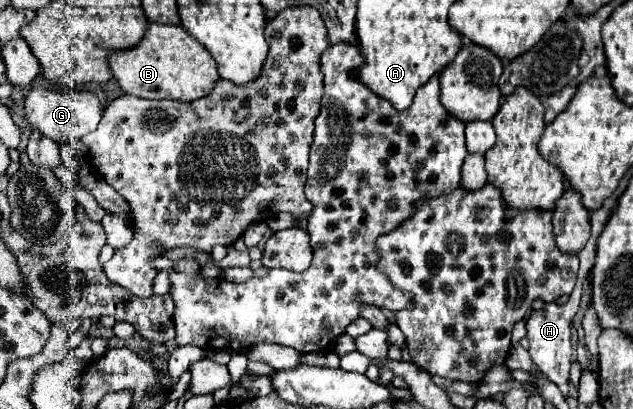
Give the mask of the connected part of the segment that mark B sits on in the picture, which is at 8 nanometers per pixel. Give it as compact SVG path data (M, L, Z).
M150 23L134 49L110 51L108 65L124 93L146 99L194 101L208 95L218 79L216 61L182 25Z

